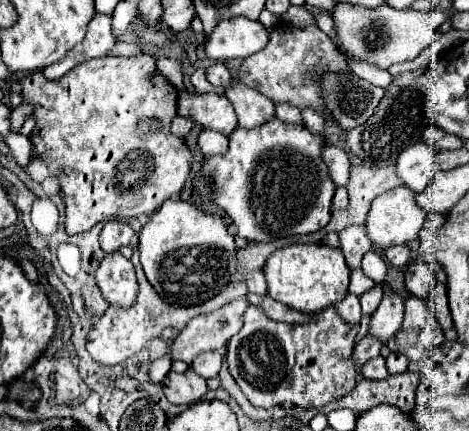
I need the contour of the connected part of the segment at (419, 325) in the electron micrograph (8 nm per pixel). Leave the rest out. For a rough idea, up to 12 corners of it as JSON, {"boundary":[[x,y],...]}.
{"boundary":[[405,296],[405,318],[389,338],[409,360],[443,342],[431,298]]}

